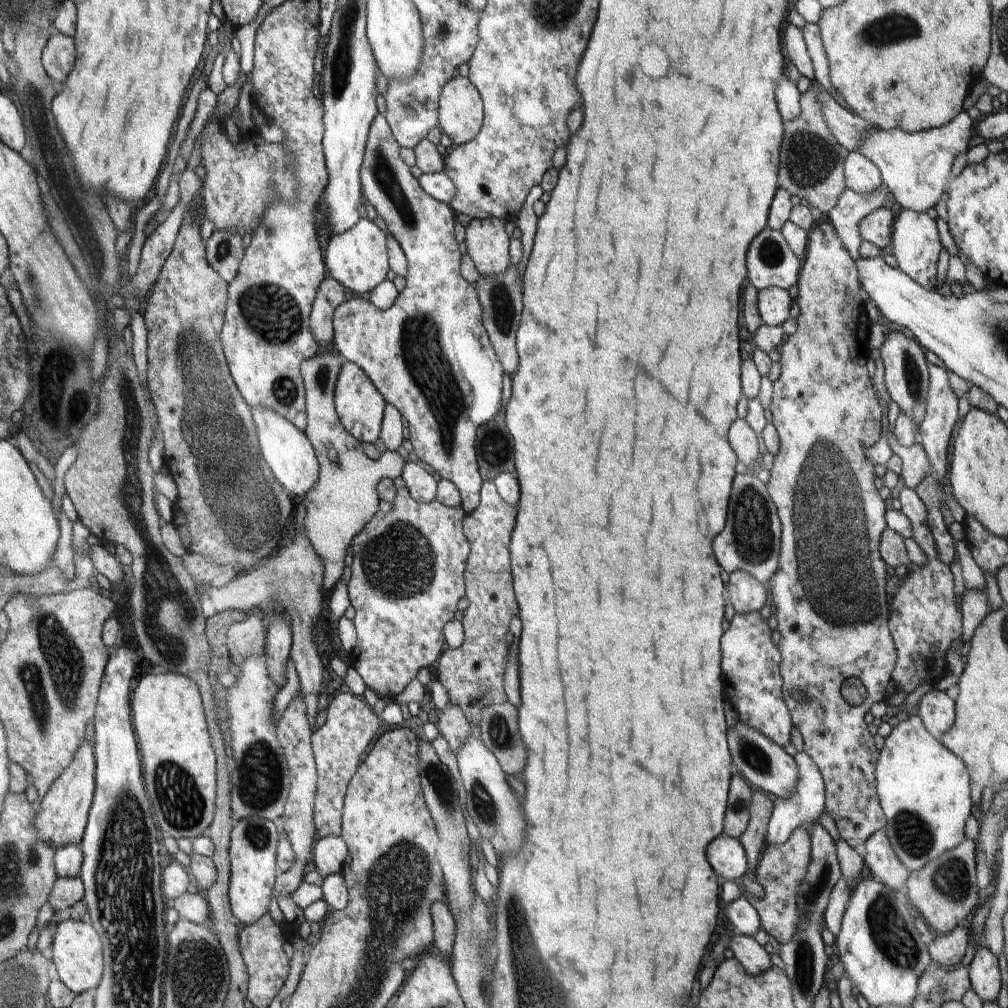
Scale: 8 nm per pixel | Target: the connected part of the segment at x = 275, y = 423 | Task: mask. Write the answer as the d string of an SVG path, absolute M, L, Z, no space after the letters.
M252 408L252 420L256 424L256 436L262 458L280 482L292 497L302 496L314 488L318 482L320 465L316 458L316 451L308 438L304 436L301 430L298 430L292 422L282 418L280 414L268 410L268 408Z

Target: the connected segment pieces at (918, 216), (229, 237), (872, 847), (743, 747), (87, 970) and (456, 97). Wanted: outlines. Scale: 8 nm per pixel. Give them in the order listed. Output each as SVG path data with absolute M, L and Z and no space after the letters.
M904 210L895 217L892 231L892 254L896 258L899 269L914 282L918 282L926 290L936 289L936 267L938 255L943 249L938 236L935 219L926 213Z
M216 230L206 242L206 260L226 284L236 278L244 253L242 238L238 232Z
M885 828L874 832L865 842L866 858L864 858L866 866L874 880L882 882L884 886L888 886L890 890L900 893L908 877L909 870L898 860L898 856L894 854L892 846L886 836Z
M740 722L734 726L734 730L728 732L728 742L730 742L734 764L738 766L740 775L749 782L753 789L760 789L784 800L792 796L798 784L798 766L796 766L794 757L790 756L784 748L766 738L764 734L756 732L754 728L744 726Z
M63 915L55 920L56 933L52 940L53 972L55 978L62 981L66 988L69 988L76 995L96 988L102 980L102 942L96 930L85 922L67 919Z
M454 76L440 92L438 128L453 145L474 140L482 128L483 100L468 77Z

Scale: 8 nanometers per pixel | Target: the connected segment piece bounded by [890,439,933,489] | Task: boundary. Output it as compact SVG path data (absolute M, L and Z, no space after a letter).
M891 439L890 448L892 448L894 455L896 454L902 460L902 473L900 476L902 476L906 487L916 488L922 482L924 474L932 473L932 464L928 460L928 454L926 454L924 446L920 444L920 439L908 448L900 446L896 440Z

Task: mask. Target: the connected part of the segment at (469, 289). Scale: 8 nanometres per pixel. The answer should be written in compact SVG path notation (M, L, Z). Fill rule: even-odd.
M380 113L376 114L376 118L372 121L372 126L369 130L367 143L365 146L364 158L360 168L360 182L362 183L362 194L366 196L366 200L374 206L378 217L382 220L383 228L389 235L394 237L394 240L400 244L400 248L404 251L407 258L407 273L406 273L406 286L402 292L399 292L396 302L392 308L388 310L380 310L376 308L369 300L364 298L350 298L339 304L333 314L333 346L334 350L338 351L347 361L356 363L364 372L368 375L368 378L372 381L372 384L376 386L376 390L384 397L387 404L392 404L394 408L398 409L398 412L408 422L408 428L410 430L410 441L413 446L413 450L416 456L430 464L442 479L448 479L453 482L460 494L461 494L461 506L466 513L471 513L476 510L477 506L480 506L481 501L481 474L477 463L477 456L475 451L476 431L479 426L485 425L489 420L492 420L498 410L500 410L502 396L503 396L503 374L502 365L490 339L488 333L485 331L482 310L478 300L475 285L468 283L460 273L460 258L462 250L458 247L459 243L454 238L454 226L456 226L456 215L449 207L449 204L441 203L439 200L432 198L429 194L426 194L418 179L410 173L410 167L402 161L399 155L400 146L393 137L390 125L384 116Z

